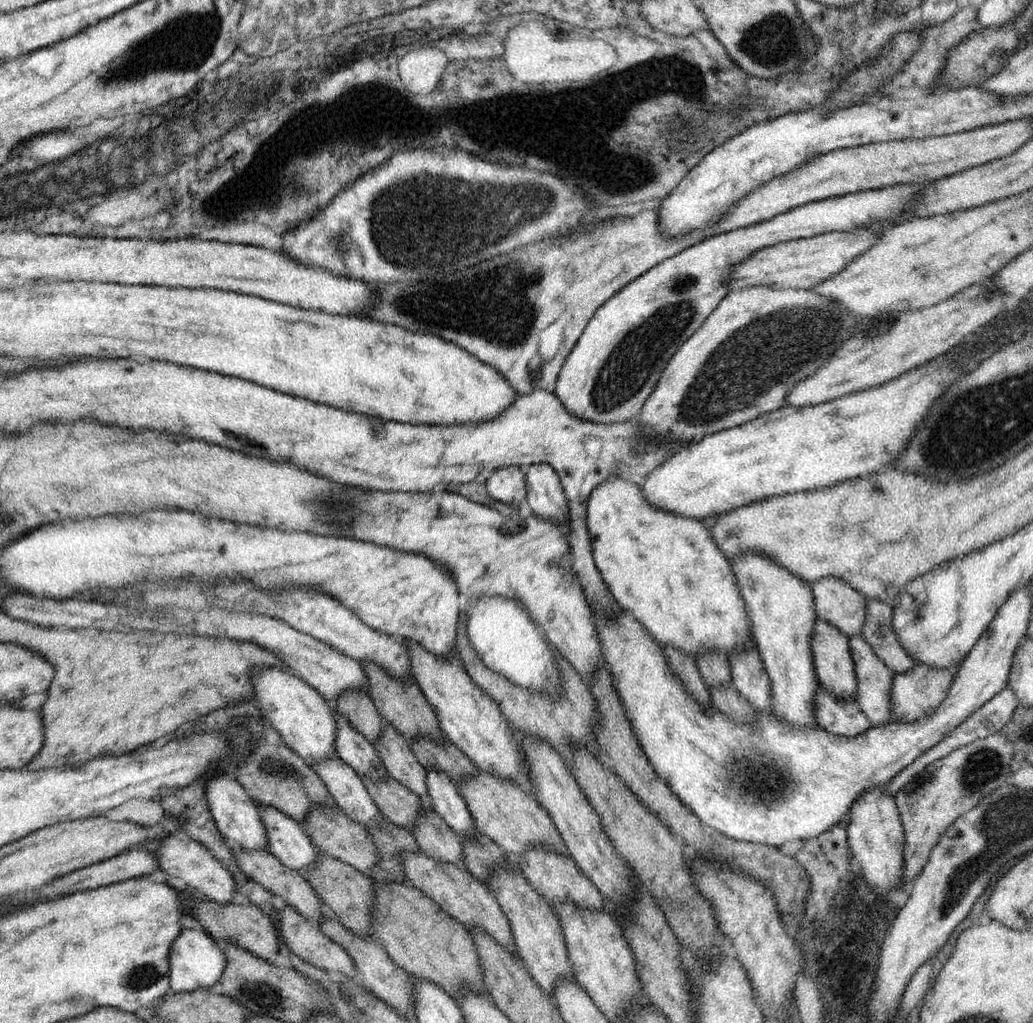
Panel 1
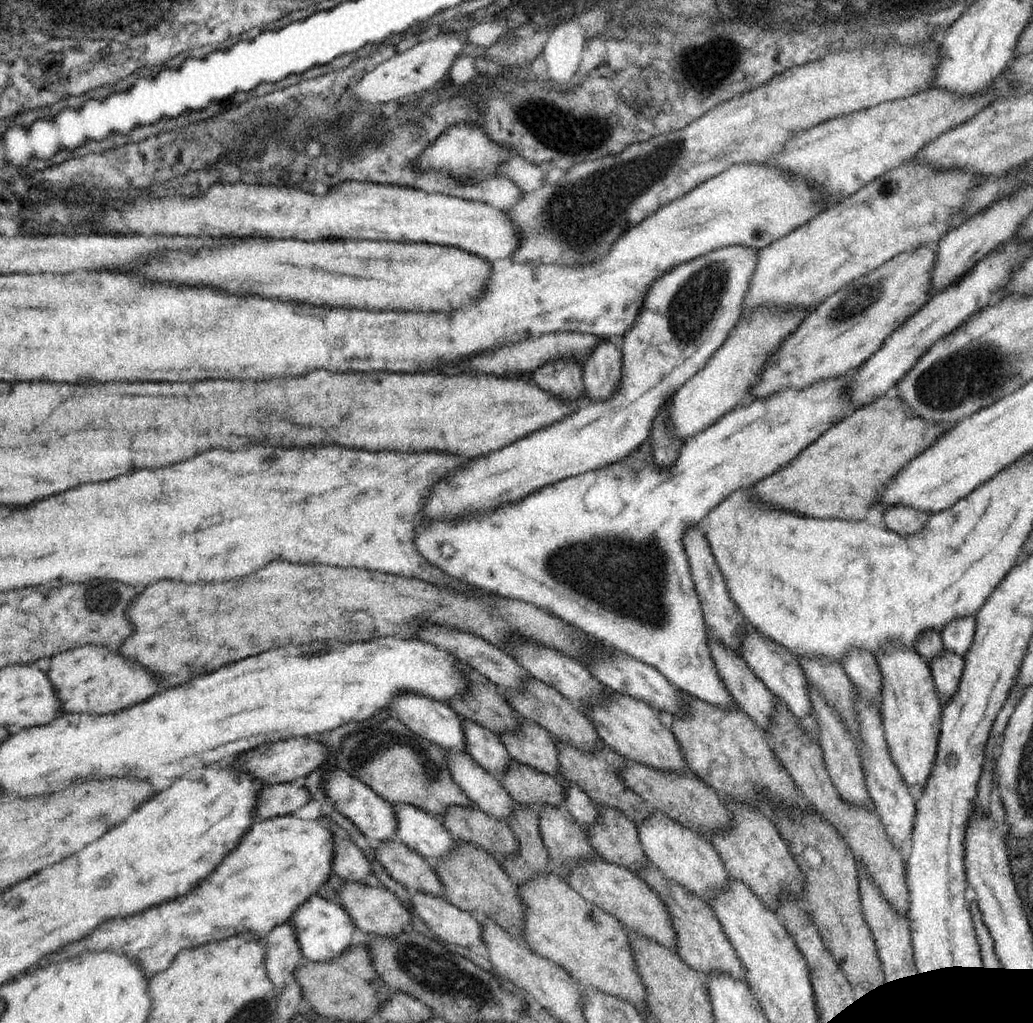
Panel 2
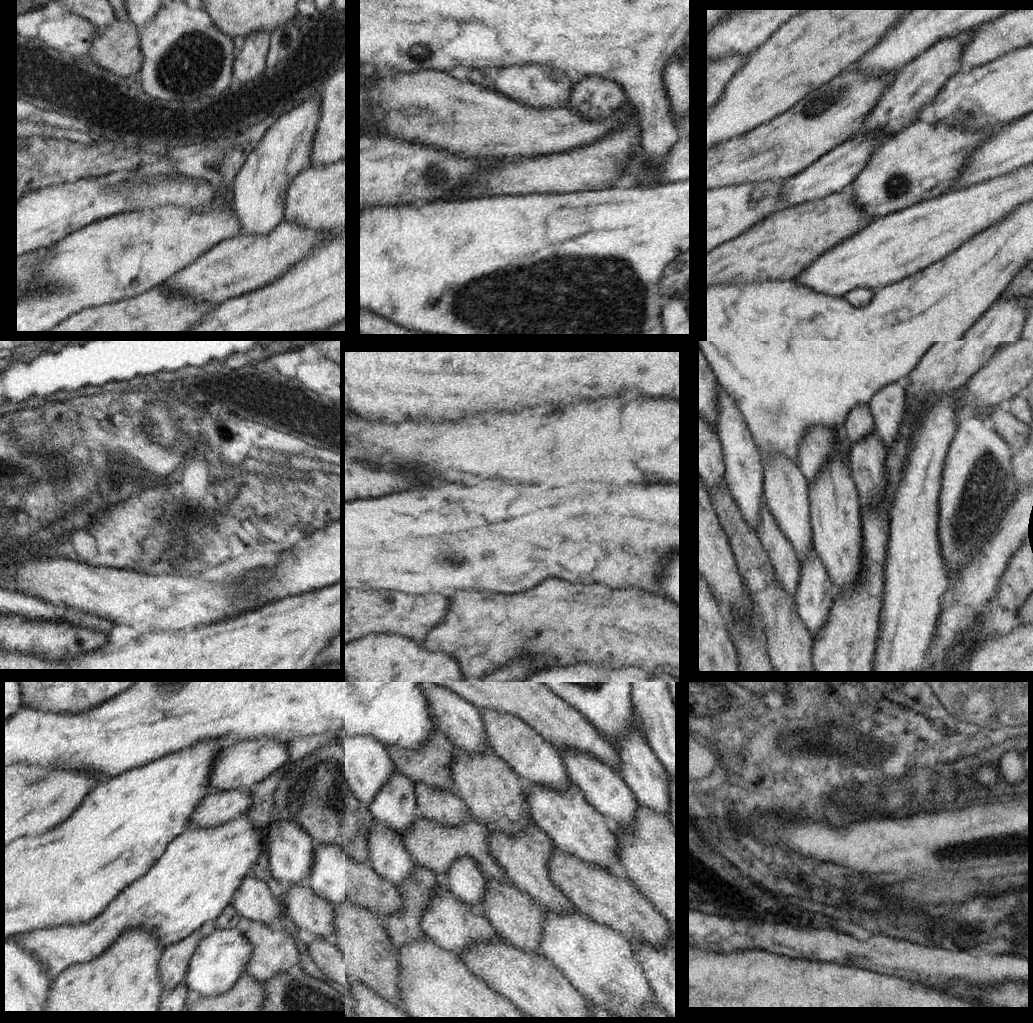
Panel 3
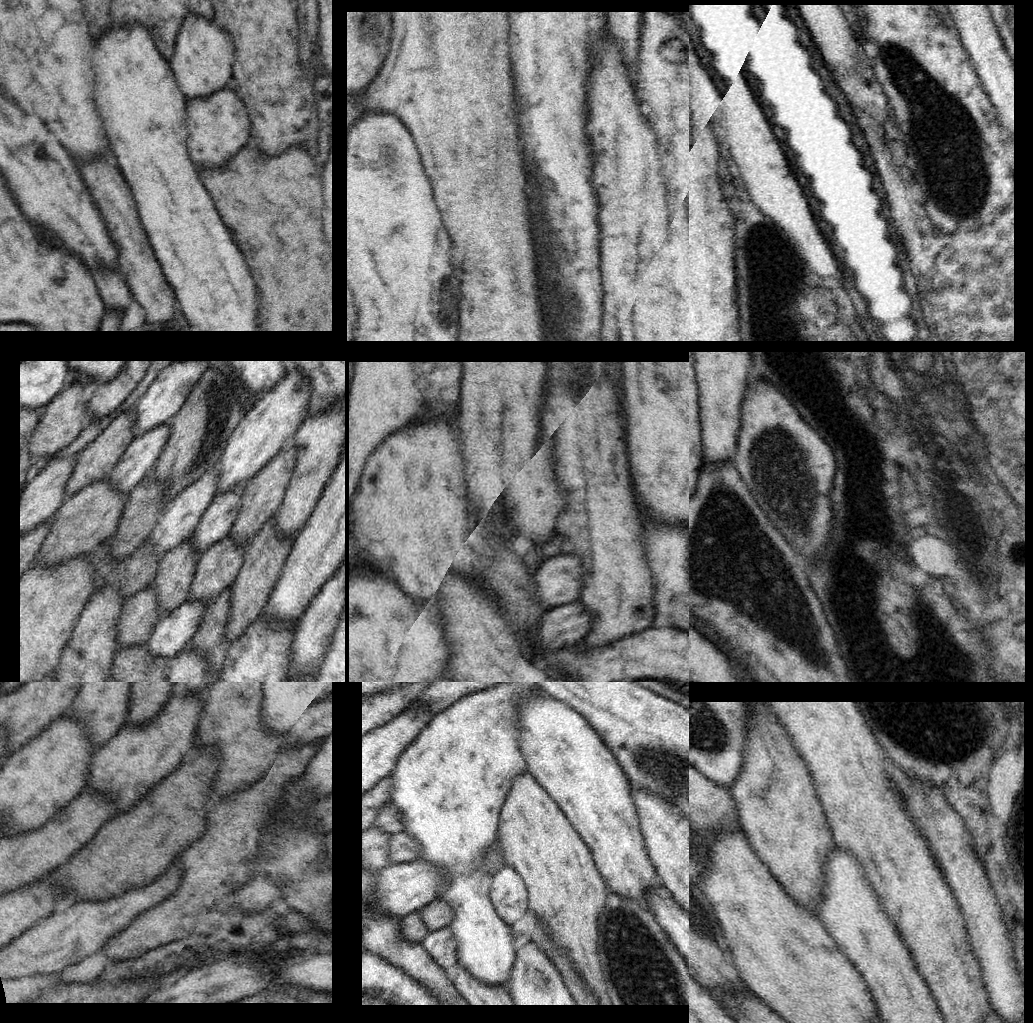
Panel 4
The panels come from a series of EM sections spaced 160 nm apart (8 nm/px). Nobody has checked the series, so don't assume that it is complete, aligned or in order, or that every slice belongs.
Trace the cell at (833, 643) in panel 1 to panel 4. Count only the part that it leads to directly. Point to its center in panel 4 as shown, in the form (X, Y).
(436, 915)

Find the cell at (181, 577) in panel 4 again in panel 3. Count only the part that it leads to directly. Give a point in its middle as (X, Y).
(437, 847)

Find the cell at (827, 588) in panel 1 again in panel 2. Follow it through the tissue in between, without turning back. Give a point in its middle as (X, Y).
(904, 520)

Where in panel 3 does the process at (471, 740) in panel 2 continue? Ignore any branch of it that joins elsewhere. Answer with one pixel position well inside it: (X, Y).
(393, 802)

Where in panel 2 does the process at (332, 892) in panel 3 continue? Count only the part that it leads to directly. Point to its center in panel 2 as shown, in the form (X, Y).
(424, 834)

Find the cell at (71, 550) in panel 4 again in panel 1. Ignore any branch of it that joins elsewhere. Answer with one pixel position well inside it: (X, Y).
(347, 893)

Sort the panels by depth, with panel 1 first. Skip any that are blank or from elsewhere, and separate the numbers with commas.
1, 4, 2, 3

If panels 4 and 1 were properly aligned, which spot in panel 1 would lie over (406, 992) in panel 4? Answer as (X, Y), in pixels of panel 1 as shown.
(925, 767)

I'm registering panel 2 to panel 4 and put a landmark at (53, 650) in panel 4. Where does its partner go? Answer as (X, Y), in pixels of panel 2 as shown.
(569, 887)

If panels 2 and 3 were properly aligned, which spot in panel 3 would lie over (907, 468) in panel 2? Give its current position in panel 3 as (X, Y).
(871, 247)

